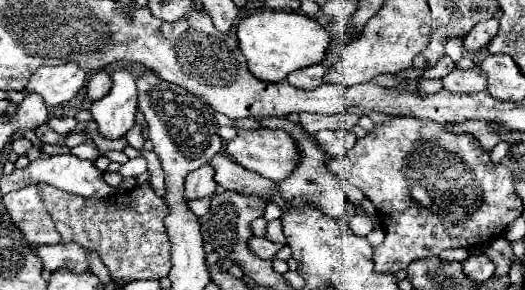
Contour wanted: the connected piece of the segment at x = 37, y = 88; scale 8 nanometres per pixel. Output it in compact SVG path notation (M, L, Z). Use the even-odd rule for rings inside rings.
M68 62L64 66L40 66L32 74L26 92L40 94L48 106L58 106L78 94L88 74L90 72L76 66L76 62Z

